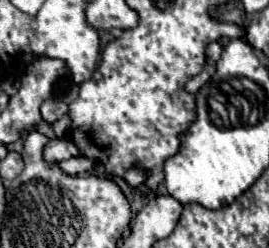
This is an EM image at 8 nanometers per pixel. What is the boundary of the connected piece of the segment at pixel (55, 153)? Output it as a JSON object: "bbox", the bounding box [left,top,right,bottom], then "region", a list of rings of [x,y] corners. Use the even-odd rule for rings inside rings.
{"bbox":[45,137,77,163],"region":[[[55,137],[45,145],[45,161],[47,163],[71,159],[71,157],[77,157],[77,147],[67,139],[57,139]]]}

